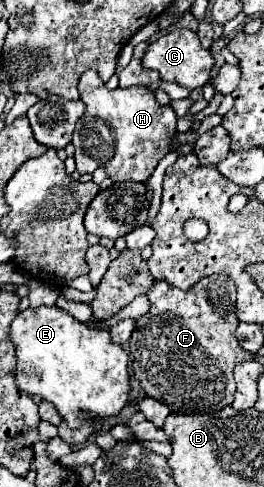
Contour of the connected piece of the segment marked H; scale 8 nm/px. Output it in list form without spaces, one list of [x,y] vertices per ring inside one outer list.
[[[86,71],[80,77],[78,91],[80,91],[80,99],[86,105],[86,113],[82,115],[82,119],[78,119],[74,139],[72,139],[72,145],[76,147],[76,153],[74,153],[76,171],[80,175],[84,175],[84,173],[94,173],[98,167],[102,167],[112,181],[132,181],[134,179],[136,183],[146,183],[150,179],[150,175],[154,173],[158,161],[166,153],[172,151],[170,143],[172,143],[172,137],[176,135],[174,109],[170,105],[160,105],[156,101],[154,91],[150,91],[148,87],[128,87],[128,89],[118,87],[114,91],[108,91],[96,71]]]

